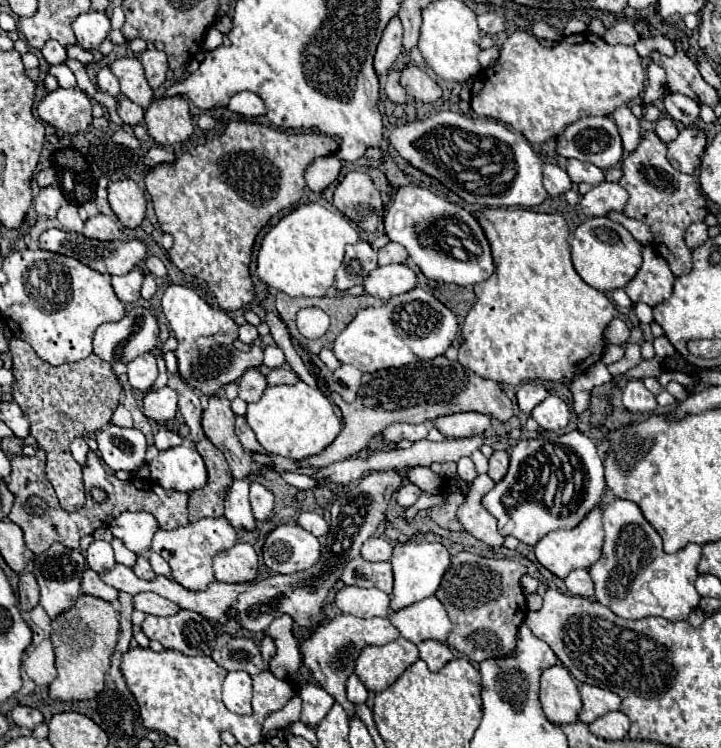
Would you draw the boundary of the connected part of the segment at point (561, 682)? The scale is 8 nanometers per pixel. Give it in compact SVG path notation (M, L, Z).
M562 665L546 667L540 675L540 703L550 723L578 721L578 709L582 707L578 687L570 671Z

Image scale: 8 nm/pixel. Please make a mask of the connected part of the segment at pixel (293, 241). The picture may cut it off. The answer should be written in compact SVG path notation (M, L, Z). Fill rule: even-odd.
M318 203L300 205L282 217L264 237L258 251L258 277L268 287L284 291L290 297L324 297L344 261L344 247L358 241L358 231L340 211L332 213Z

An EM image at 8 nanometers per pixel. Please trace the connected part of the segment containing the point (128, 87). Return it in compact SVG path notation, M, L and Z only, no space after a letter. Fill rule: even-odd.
M124 57L124 59L116 59L110 65L110 71L118 77L120 89L126 97L136 105L140 105L142 109L148 109L148 105L154 99L154 91L146 81L142 63L136 57Z

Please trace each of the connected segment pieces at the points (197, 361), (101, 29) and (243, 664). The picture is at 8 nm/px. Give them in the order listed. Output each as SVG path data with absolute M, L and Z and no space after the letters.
M170 285L162 295L162 311L178 339L178 349L174 353L180 379L206 397L218 395L226 385L236 383L248 369L262 365L262 347L254 345L250 351L238 351L234 347L234 341L238 339L238 325L234 319L222 309L212 309L194 289Z
M88 11L74 19L72 29L74 29L78 45L92 51L108 37L110 17L102 11Z
M230 633L218 635L212 659L226 671L246 671L250 675L256 675L268 669L268 663L260 657L258 645L250 637L244 639Z

